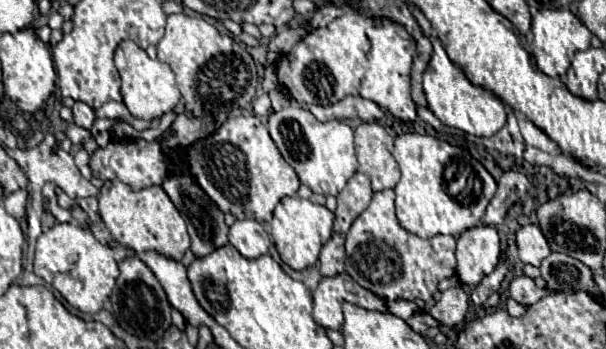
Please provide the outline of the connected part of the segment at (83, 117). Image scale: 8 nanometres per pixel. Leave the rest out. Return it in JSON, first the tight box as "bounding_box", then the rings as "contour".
{"bounding_box":[72,102,96,128],"contour":[[[74,102],[72,112],[74,112],[74,122],[76,122],[78,126],[90,128],[90,126],[94,124],[94,120],[96,120],[94,110],[92,110],[88,104],[84,104],[84,102]]]}

